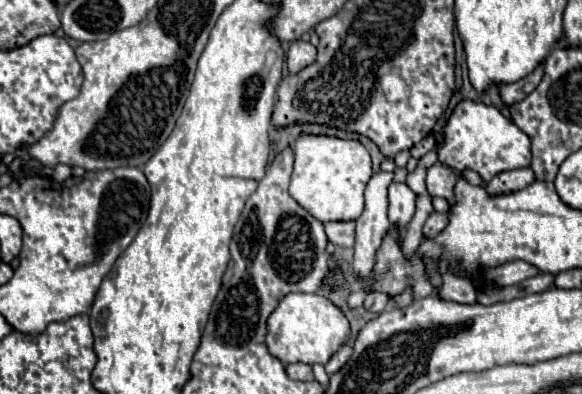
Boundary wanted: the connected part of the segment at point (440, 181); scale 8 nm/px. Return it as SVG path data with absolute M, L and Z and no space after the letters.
M435 162L427 170L427 190L431 196L441 196L451 202L451 196L455 196L455 184L457 184L457 174L445 164Z

